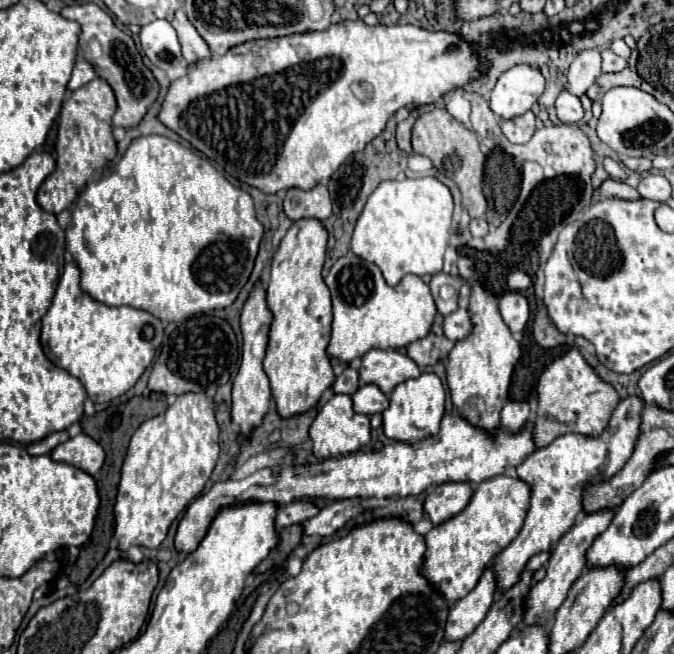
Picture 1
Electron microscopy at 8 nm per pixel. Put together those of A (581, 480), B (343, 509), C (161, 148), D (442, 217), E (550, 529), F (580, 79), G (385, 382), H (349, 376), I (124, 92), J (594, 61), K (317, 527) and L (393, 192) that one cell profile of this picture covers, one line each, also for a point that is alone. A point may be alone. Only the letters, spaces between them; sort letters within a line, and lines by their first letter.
A E
B K
C
D L
F J
G
H
I

